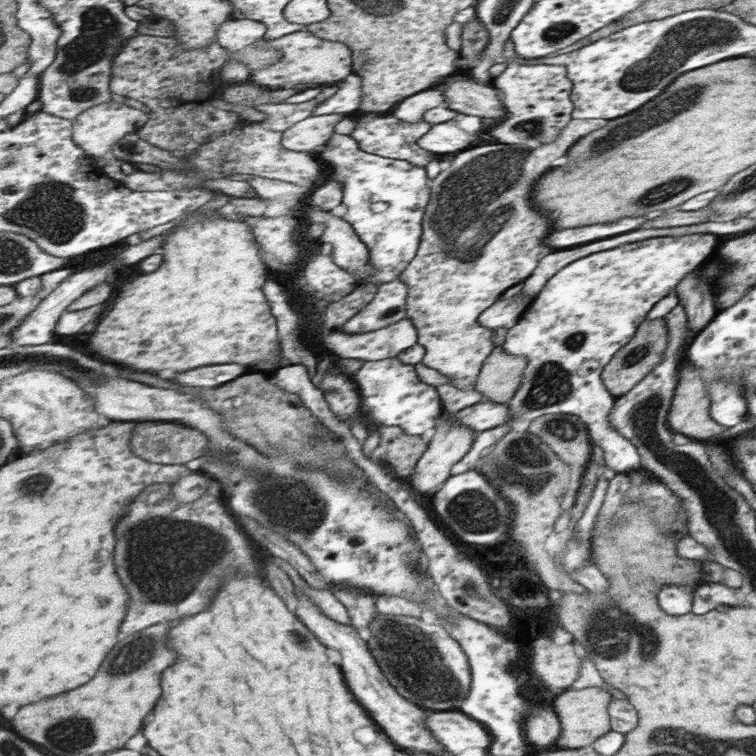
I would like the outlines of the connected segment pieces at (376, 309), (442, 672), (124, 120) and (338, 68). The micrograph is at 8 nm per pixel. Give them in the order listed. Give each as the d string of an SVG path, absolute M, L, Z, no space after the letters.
M400 282L385 283L377 288L374 299L342 327L343 334L365 334L400 322L407 316L408 286Z
M376 610L374 619L368 624L370 638L368 646L372 654L378 654L377 662L381 670L386 670L390 674L390 683L398 690L402 690L404 695L411 703L417 704L424 710L432 708L433 711L454 711L454 702L464 701L472 685L472 667L469 658L454 640L442 624L426 624L418 617L406 615L382 614Z
M112 100L110 103L94 106L82 113L74 125L74 138L77 140L78 146L82 146L88 154L94 157L112 158L114 146L118 145L118 142L126 136L138 133L143 126L146 126L149 119L148 113L144 110Z
M302 29L287 34L282 38L272 39L270 45L282 50L282 60L274 65L258 70L251 74L250 82L270 89L300 88L300 84L332 84L346 78L352 72L352 58L350 48L342 42L330 42Z

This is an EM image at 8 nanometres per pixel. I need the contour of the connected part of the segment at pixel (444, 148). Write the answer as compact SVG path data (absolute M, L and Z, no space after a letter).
M452 118L448 122L431 124L430 130L418 138L417 143L435 155L459 153L475 144L468 132L460 129Z

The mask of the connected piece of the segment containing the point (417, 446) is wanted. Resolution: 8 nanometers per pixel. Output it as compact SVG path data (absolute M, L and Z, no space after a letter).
M400 426L377 427L380 430L378 454L390 466L396 478L405 480L412 476L417 462L429 448L422 436L406 434Z

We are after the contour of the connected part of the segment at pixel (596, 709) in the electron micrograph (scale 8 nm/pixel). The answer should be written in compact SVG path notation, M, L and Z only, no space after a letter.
M590 687L580 690L565 689L556 692L554 697L554 712L560 720L560 735L556 739L556 748L582 748L591 745L600 736L611 731L608 703L614 699L613 695L604 688Z

